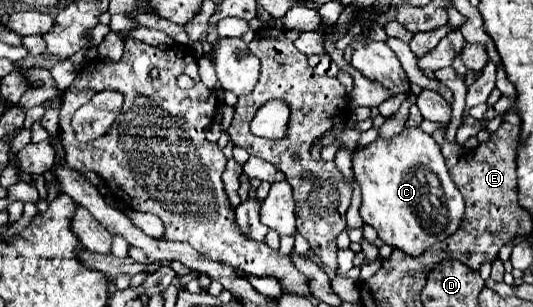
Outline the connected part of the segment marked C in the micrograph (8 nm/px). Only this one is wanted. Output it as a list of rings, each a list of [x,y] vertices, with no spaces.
[[[408,128],[392,140],[378,138],[370,146],[354,152],[352,162],[356,180],[362,188],[360,216],[378,232],[378,238],[384,244],[402,250],[408,256],[420,256],[432,244],[446,240],[450,234],[458,230],[464,214],[464,198],[448,174],[440,146],[434,142],[430,134],[424,134],[420,128]]]

